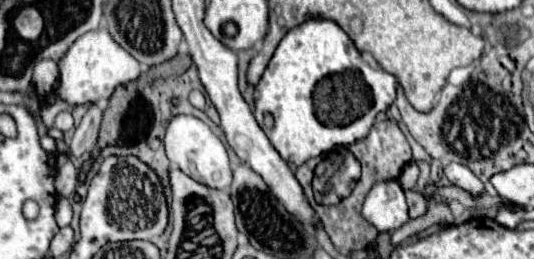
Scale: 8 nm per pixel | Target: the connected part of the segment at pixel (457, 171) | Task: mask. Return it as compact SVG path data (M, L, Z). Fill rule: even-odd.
M451 164L451 166L447 166L447 168L445 168L445 176L449 178L451 184L463 188L463 190L469 192L473 198L479 198L479 196L485 192L483 182L481 182L467 166L463 166L463 164Z

